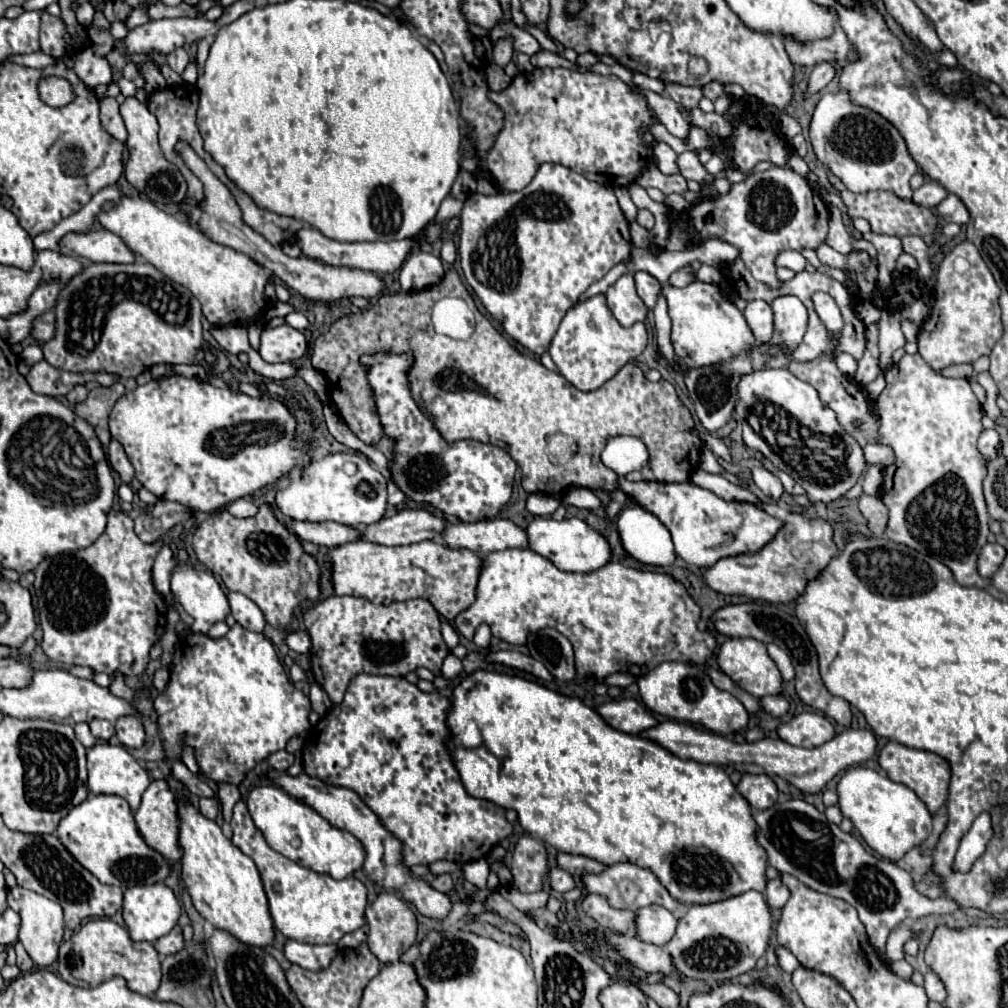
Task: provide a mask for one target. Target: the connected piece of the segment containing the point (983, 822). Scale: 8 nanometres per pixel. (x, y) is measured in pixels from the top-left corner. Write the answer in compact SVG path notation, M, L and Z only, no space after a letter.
M981 813L973 821L971 829L961 837L961 843L955 853L955 861L953 861L951 869L957 873L971 871L971 865L985 853L987 841L991 841L991 837L993 837L991 813Z

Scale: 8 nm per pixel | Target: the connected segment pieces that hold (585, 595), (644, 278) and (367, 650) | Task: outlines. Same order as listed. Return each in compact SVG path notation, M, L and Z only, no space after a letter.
M519 547L493 551L481 557L477 597L471 607L455 619L455 629L463 637L473 639L473 633L481 623L487 623L497 639L513 645L525 643L527 631L537 631L543 627L559 629L573 643L575 667L579 677L597 675L599 679L603 679L617 671L641 677L647 673L647 669L651 671L663 661L705 663L715 651L715 637L707 631L699 631L697 627L697 603L691 599L687 589L673 581L669 575L637 571L613 561L591 573L565 573L535 551Z
M637 271L635 273L635 285L637 285L637 295L643 299L643 303L649 309L653 309L655 301L657 301L657 295L659 295L659 289L661 289L659 281L645 271Z
M333 595L303 609L303 623L311 637L311 673L333 705L343 703L349 681L361 673L405 677L417 667L427 667L441 677L441 665L449 653L441 637L439 613L427 599L377 605L365 597Z

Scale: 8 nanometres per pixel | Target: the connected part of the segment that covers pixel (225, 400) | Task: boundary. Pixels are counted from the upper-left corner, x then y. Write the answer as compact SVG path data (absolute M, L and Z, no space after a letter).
M181 375L149 381L127 391L109 415L109 431L111 437L123 445L135 467L135 477L147 491L159 499L177 501L205 513L217 511L231 501L277 481L295 465L309 459L305 449L295 447L295 419L281 401L267 395L253 399L245 393L231 393L229 389L217 389L207 381Z

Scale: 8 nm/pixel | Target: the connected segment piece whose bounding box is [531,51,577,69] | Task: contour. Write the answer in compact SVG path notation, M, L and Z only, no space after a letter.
M539 51L539 55L533 55L531 65L533 67L557 67L559 65L559 67L575 67L577 69L577 65L573 65L567 59L563 59L559 55L553 55L549 51Z

